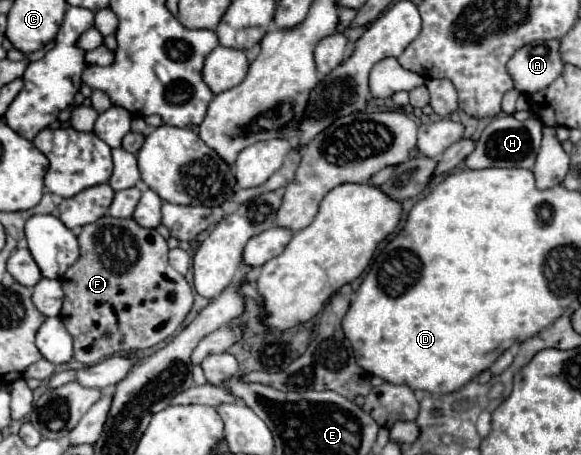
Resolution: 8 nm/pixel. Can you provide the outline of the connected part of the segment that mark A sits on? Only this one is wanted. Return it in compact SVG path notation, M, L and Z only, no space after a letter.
M539 40L521 46L507 62L507 74L521 94L535 94L547 88L561 70L559 40Z

